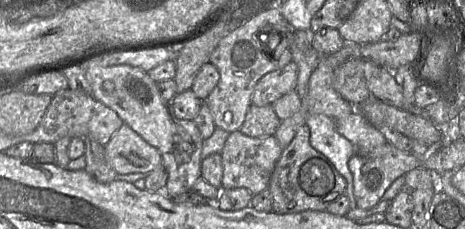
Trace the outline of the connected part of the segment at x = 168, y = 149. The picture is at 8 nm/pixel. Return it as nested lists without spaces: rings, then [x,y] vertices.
[[[99,53],[90,57],[82,66],[85,68],[85,75],[91,86],[91,95],[94,99],[112,109],[139,134],[147,143],[154,146],[161,154],[162,165],[165,167],[168,178],[163,193],[173,198],[182,193],[190,191],[194,183],[201,177],[201,151],[204,139],[193,120],[178,119],[175,117],[171,101],[166,101],[161,96],[157,83],[148,73],[138,67],[130,65],[102,66],[101,56],[106,53]]]

